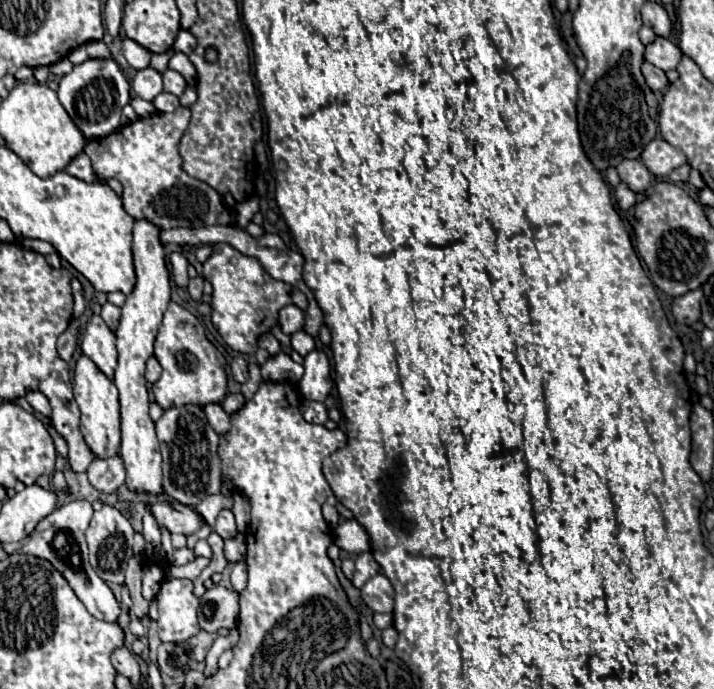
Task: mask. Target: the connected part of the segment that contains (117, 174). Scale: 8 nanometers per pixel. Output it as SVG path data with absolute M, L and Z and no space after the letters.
M180 106L178 112L172 114L156 112L150 118L140 118L106 138L86 138L84 152L92 160L94 174L100 182L116 178L124 186L124 210L134 220L148 220L160 228L230 224L230 210L222 204L220 194L206 182L196 180L182 170L178 144L188 122L190 110Z

